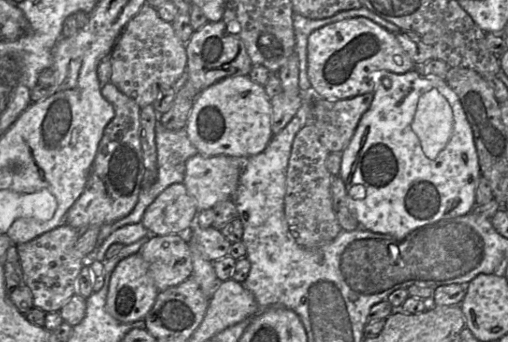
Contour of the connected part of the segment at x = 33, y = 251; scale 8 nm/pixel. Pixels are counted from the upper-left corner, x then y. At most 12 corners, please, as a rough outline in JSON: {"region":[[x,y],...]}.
{"region":[[61,224],[16,245],[33,305],[59,312],[84,266]]}

